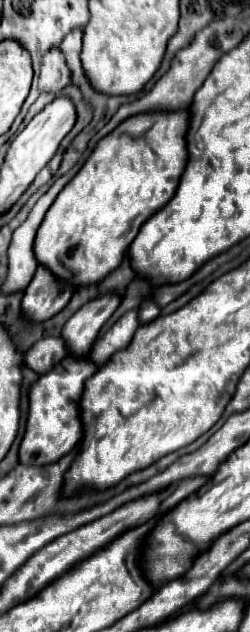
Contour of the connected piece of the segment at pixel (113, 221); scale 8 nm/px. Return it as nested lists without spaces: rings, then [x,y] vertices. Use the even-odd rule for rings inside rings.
[[[188,109],[170,115],[144,113],[126,119],[122,127],[118,125],[110,135],[100,139],[84,167],[60,191],[42,225],[38,227],[34,239],[34,257],[38,265],[50,267],[50,271],[54,271],[62,283],[74,283],[74,287],[100,283],[110,271],[114,271],[122,263],[124,251],[138,235],[142,223],[172,199],[186,167],[186,129]]]

